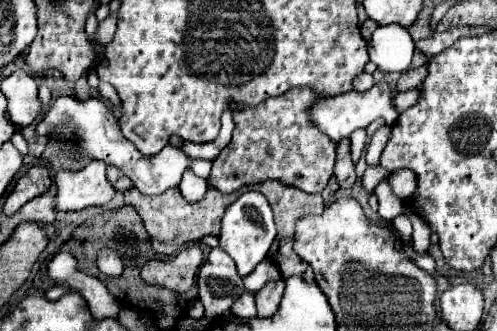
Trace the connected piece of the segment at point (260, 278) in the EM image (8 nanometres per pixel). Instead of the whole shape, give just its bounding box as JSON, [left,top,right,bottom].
[243,258,283,294]

